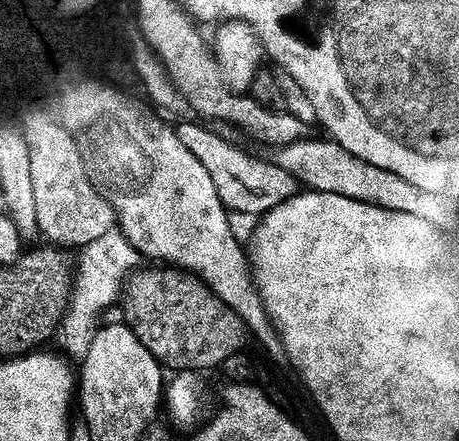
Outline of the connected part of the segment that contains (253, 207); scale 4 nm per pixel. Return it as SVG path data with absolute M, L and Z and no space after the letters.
M194 120L185 121L181 126L177 125L176 133L183 141L183 146L195 155L199 163L207 167L207 172L215 183L215 190L218 191L218 198L227 210L234 209L260 215L299 192L297 177L291 175L291 171L279 167L276 160L264 161L261 157L252 157L247 150L232 145L227 138L220 137L213 129L208 129L208 124Z

